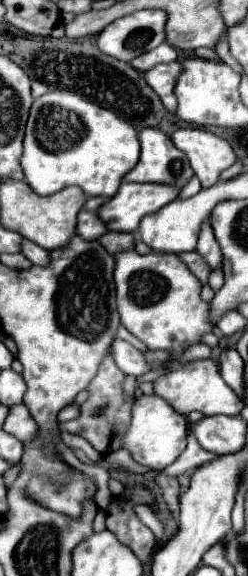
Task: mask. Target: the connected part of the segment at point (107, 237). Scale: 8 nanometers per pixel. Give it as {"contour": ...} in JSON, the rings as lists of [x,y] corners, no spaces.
{"contour":[[[108,231],[104,233],[98,243],[110,253],[110,255],[116,255],[118,251],[126,251],[126,249],[132,249],[134,247],[134,237],[132,233],[114,233],[114,231]]]}

